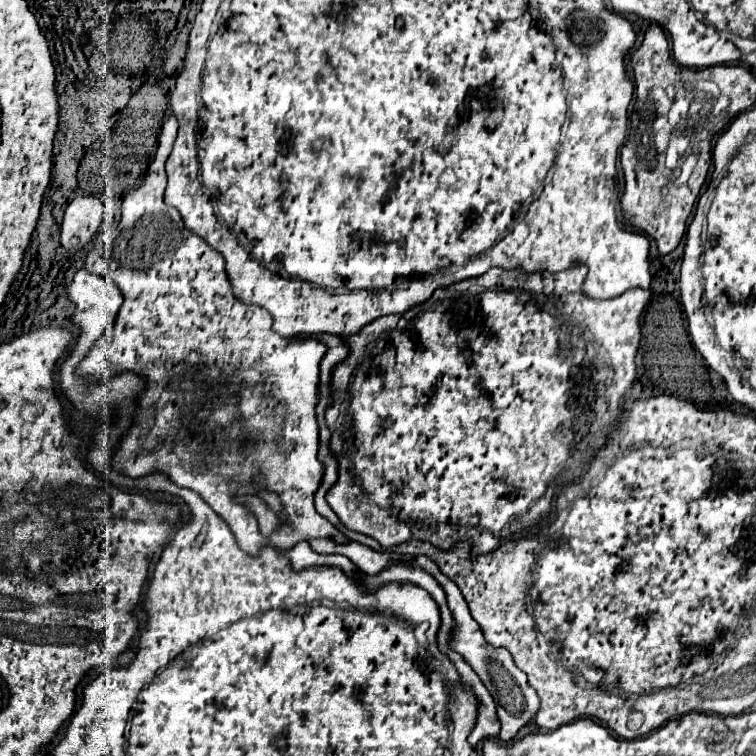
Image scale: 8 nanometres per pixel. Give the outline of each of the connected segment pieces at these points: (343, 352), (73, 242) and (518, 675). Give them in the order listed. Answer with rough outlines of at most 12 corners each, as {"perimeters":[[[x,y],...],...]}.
{"perimeters":[[[314,335],[328,343],[320,373],[332,383],[332,371],[340,365],[350,347],[340,335]],[[76,197],[64,211],[60,245],[82,249],[100,229],[104,205]],[[430,557],[414,565],[446,591],[452,649],[488,687],[510,743],[540,707],[508,649],[492,647],[454,581]]]}

